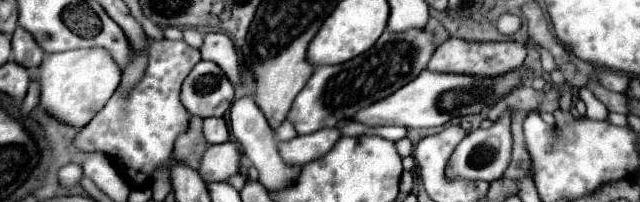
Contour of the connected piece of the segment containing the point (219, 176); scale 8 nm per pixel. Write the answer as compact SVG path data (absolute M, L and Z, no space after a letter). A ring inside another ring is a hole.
M234 141L208 145L204 155L200 157L198 173L206 183L224 181L230 175L238 173L238 159L240 159L240 149Z

